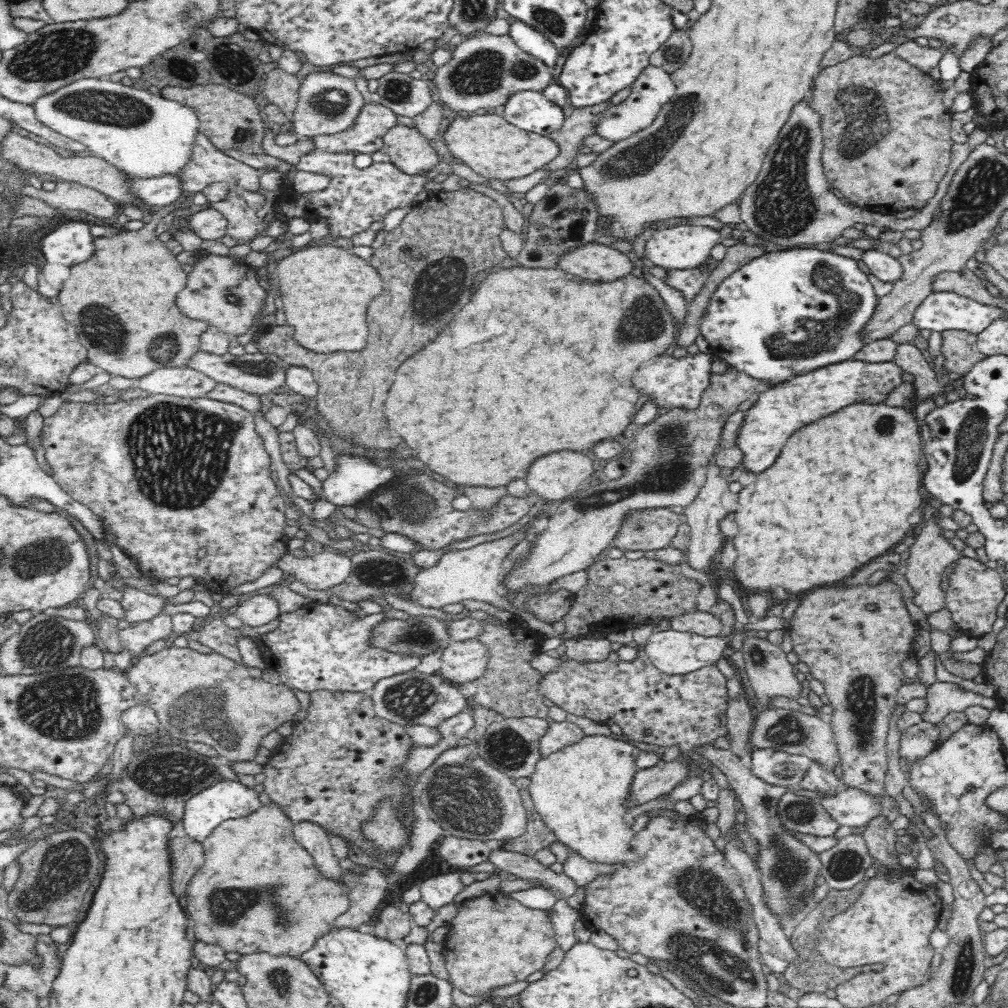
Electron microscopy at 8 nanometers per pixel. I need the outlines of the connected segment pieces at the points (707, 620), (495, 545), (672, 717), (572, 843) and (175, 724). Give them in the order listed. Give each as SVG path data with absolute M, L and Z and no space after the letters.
M684 612L669 619L672 630L696 633L700 636L721 636L722 621L708 612Z
M522 528L512 532L509 536L490 542L480 543L464 550L452 550L442 554L437 564L432 567L422 568L416 580L416 591L412 599L421 606L442 608L448 604L462 602L464 600L481 600L493 606L500 606L502 610L519 615L531 632L535 631L544 639L556 638L556 634L550 622L544 622L524 610L516 610L510 606L510 602L500 594L501 564L518 540L522 538Z
M641 647L638 648L637 656L631 662L622 660L616 651L612 651L602 662L584 662L584 664L575 660L562 662L558 672L544 674L540 693L556 706L563 708L567 714L584 716L602 724L612 722L621 727L628 740L655 744L659 747L675 745L682 752L687 752L689 746L697 747L714 743L727 734L726 711L729 705L727 678L716 665L706 666L685 675L669 675L658 670Z
M586 735L574 746L566 746L542 758L536 770L530 776L529 793L535 811L539 814L541 823L549 828L564 846L592 864L607 864L615 868L638 866L639 856L633 849L632 842L637 838L637 832L626 822L626 814L633 807L629 804L632 796L634 776L640 768L636 758L632 756L631 742L616 740L612 736Z
M189 647L164 648L140 658L125 673L138 689L142 704L156 711L164 737L172 735L178 740L207 744L215 748L219 756L229 764L255 762L264 736L276 732L282 724L293 721L294 716L304 709L296 699L296 694L286 685L271 684L254 678L248 673L246 666L213 651L200 653Z

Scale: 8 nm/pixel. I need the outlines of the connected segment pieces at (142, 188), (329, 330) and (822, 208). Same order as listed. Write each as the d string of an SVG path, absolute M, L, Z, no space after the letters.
M180 175L160 176L160 178L139 179L132 177L132 191L136 197L146 201L148 206L164 207L185 194L184 179Z
M312 246L298 250L294 254L289 253L283 257L276 266L276 276L280 287L280 296L283 304L288 326L292 326L293 337L306 350L328 355L338 350L356 352L362 350L366 344L366 308L368 304L380 296L382 292L382 280L378 276L377 268L374 268L368 259L354 255L344 248L338 246Z
M808 96L794 104L790 118L782 126L774 146L770 148L764 168L752 184L741 197L739 204L741 222L744 222L748 230L764 242L766 252L784 252L794 250L794 248L812 248L824 242L834 243L836 238L840 238L846 228L850 228L860 222L860 224L872 225L877 227L890 227L896 232L906 232L906 230L918 230L934 222L934 214L938 210L941 200L947 193L949 184L953 179L953 174L962 166L968 154L977 144L985 143L990 136L984 128L976 127L972 134L968 135L966 142L954 143L951 148L950 164L945 175L938 183L933 197L925 207L915 210L915 215L900 219L894 213L883 212L871 207L852 207L847 206L836 194L826 177L822 164L822 113L814 110L812 104L814 96Z

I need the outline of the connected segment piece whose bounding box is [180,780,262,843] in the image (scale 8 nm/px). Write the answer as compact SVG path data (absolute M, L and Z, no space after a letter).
M218 782L206 790L202 790L200 794L190 797L186 802L180 833L189 836L196 842L204 842L210 833L226 820L234 820L244 818L254 814L260 807L261 803L258 800L258 793L244 786L240 782Z

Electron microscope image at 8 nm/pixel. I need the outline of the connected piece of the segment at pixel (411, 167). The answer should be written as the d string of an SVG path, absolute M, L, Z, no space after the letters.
M396 125L390 128L390 131L384 135L382 150L390 156L391 163L395 164L396 168L399 168L405 175L426 174L439 163L436 150L416 127Z

